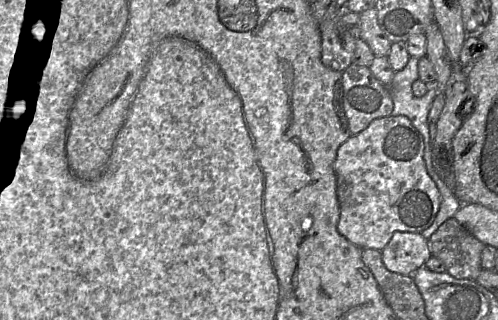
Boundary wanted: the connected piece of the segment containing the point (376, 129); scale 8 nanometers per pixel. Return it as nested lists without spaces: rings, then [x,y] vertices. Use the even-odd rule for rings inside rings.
[[[404,115],[374,119],[367,128],[351,135],[337,150],[333,163],[339,202],[338,232],[361,249],[381,251],[397,231],[421,233],[439,210],[440,192],[427,173],[422,135]]]

